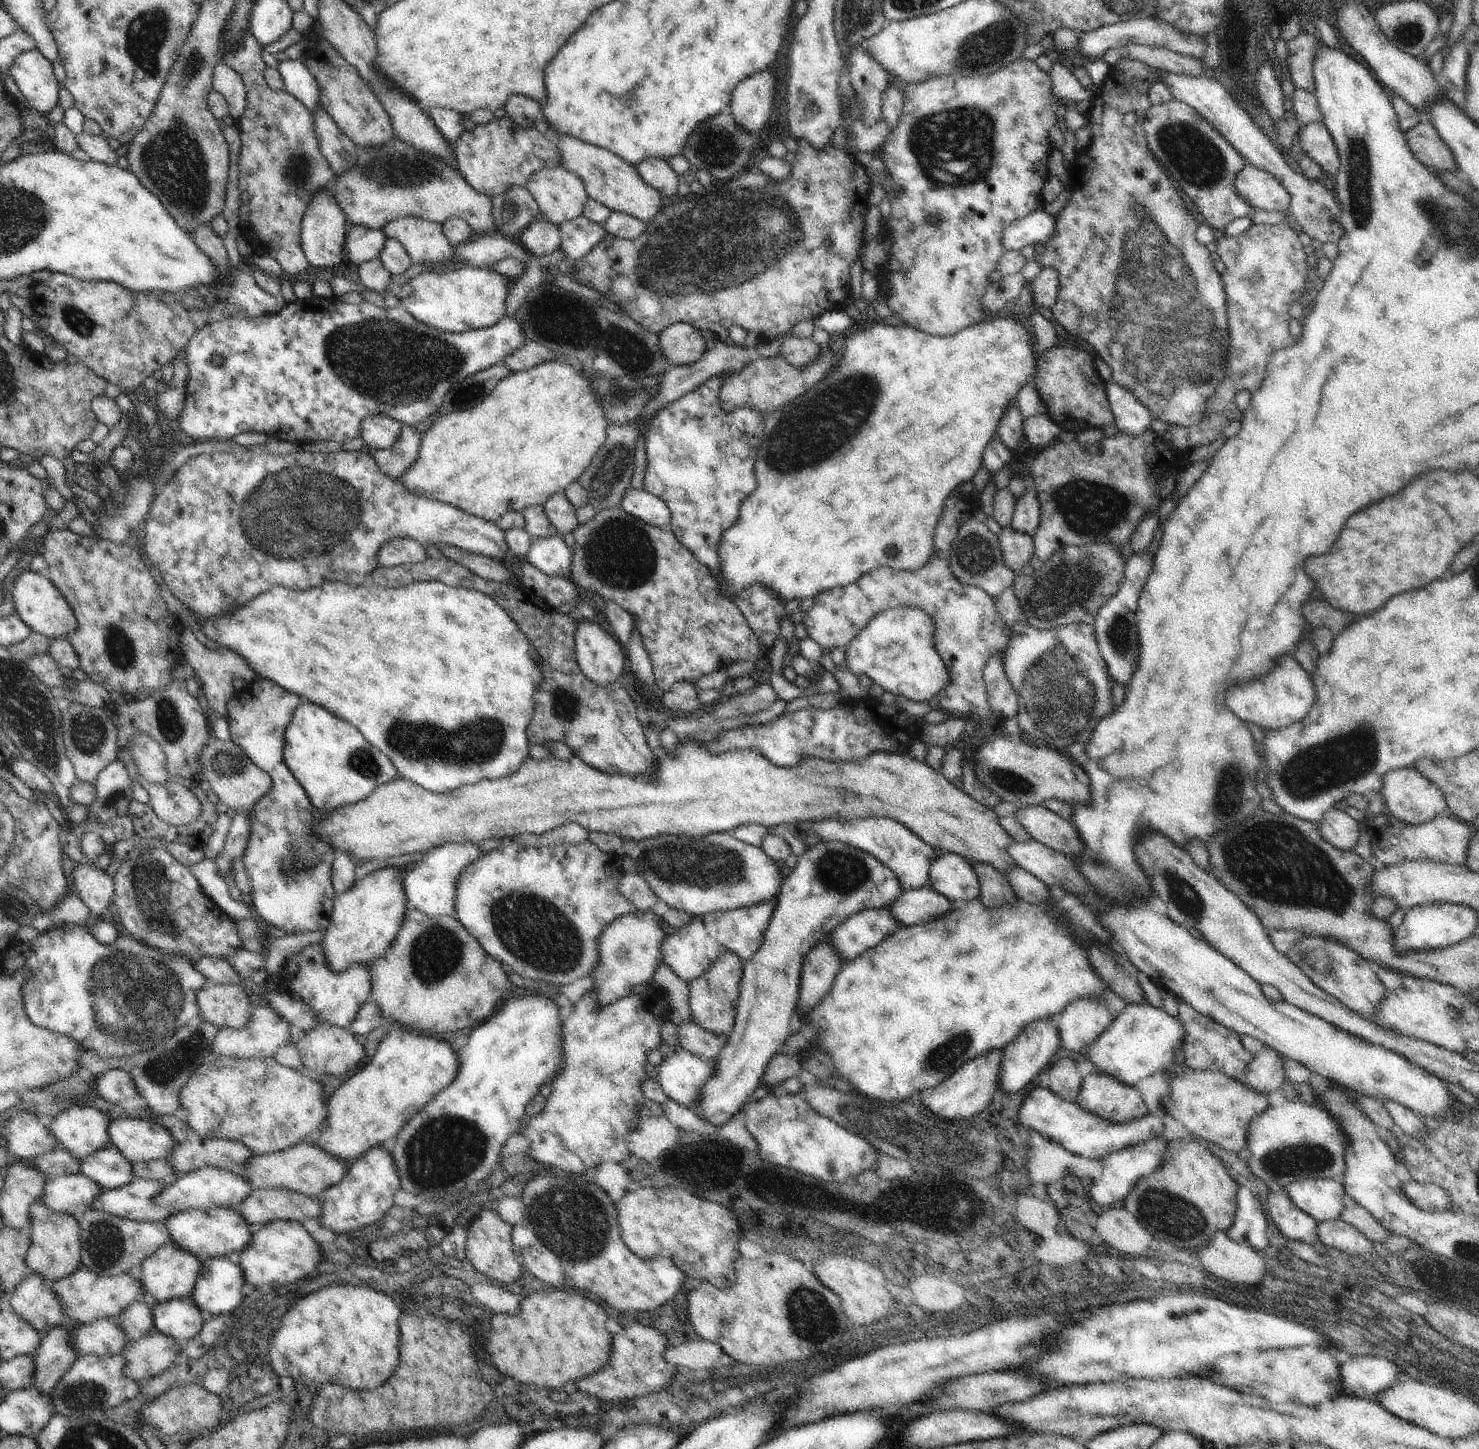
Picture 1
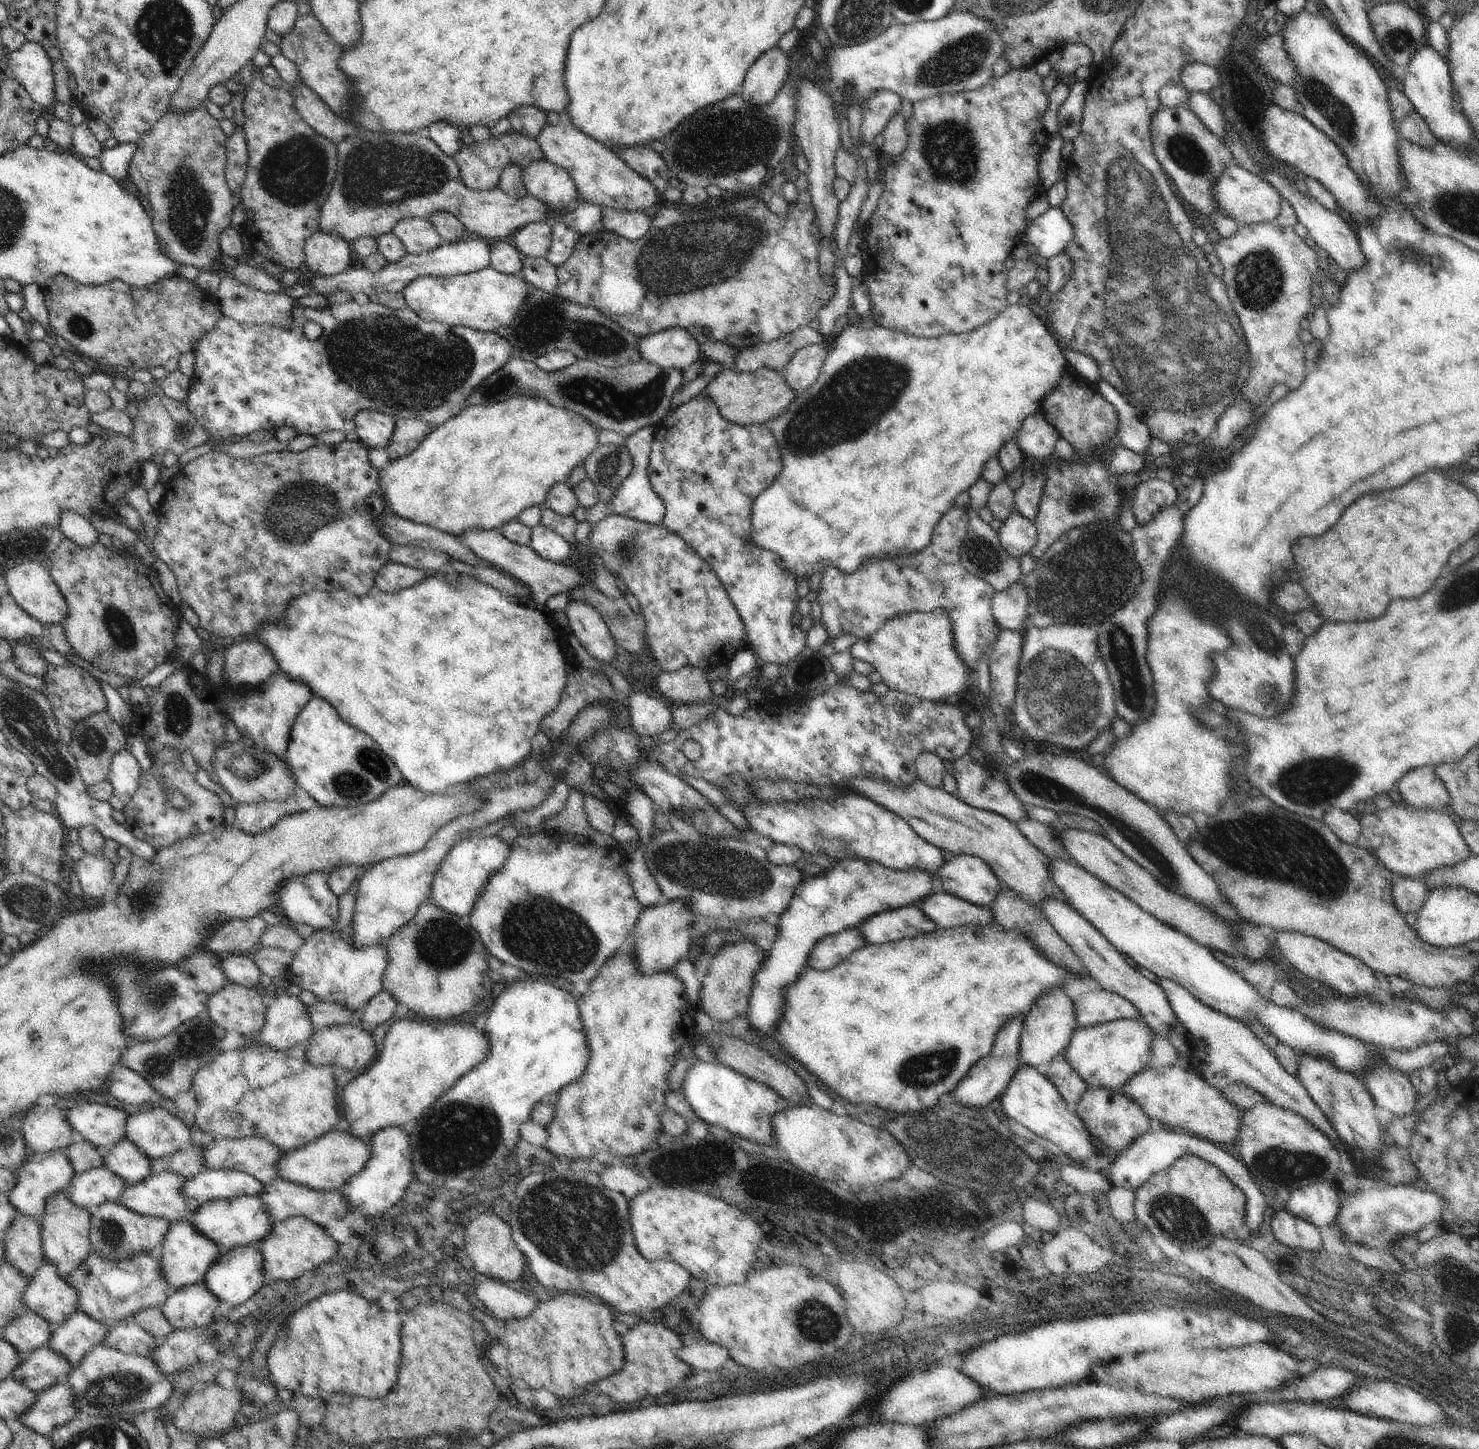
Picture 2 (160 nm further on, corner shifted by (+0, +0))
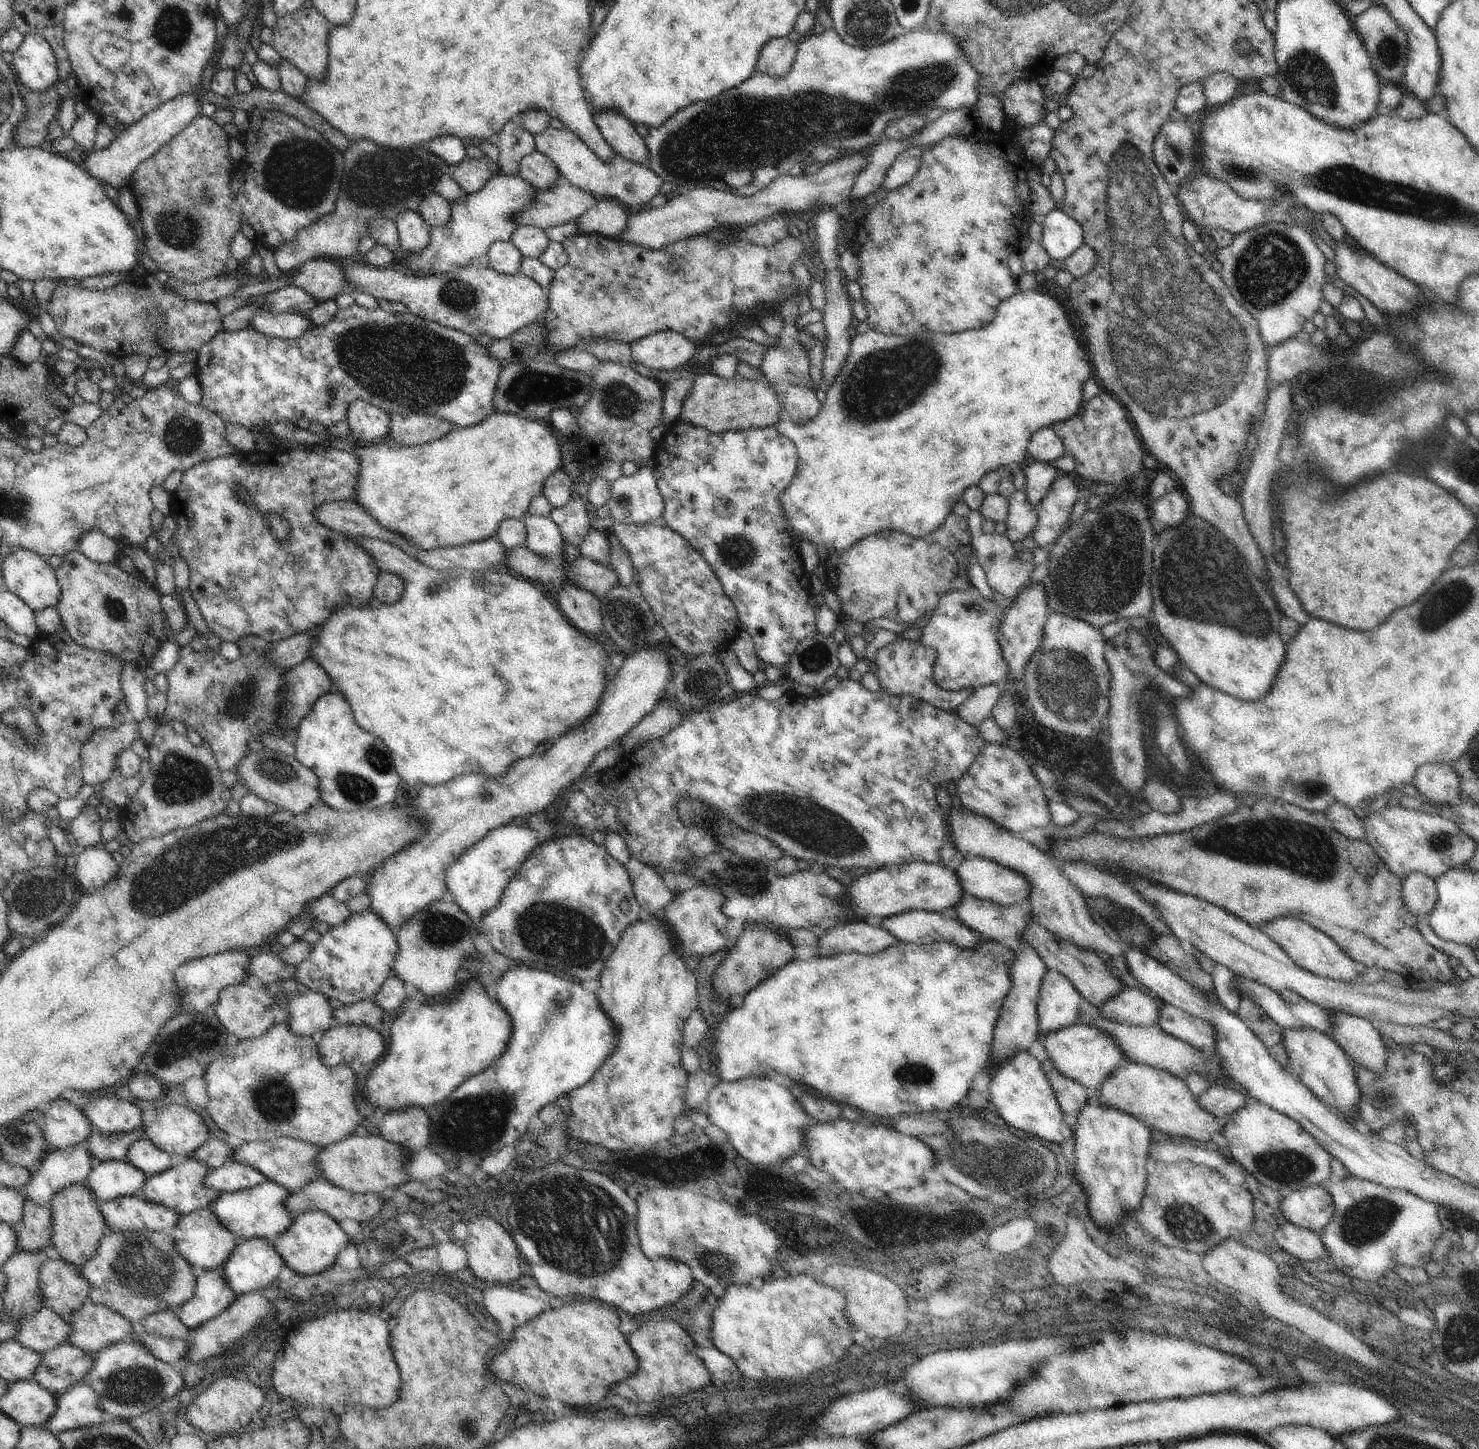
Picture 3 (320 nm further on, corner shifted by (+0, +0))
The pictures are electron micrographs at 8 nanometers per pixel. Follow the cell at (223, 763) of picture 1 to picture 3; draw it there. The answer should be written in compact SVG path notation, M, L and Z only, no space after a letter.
M267 748L256 752L250 750L236 764L236 772L237 778L244 782L249 792L292 814L308 812L314 804L321 802L316 774L304 767L304 764L301 764L294 756L286 756L286 754Z

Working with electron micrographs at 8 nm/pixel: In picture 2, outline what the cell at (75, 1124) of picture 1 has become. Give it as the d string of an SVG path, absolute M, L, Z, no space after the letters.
M78 1104L70 1109L66 1120L77 1141L90 1142L105 1151L124 1139L124 1124L128 1116L124 1110L102 1104Z

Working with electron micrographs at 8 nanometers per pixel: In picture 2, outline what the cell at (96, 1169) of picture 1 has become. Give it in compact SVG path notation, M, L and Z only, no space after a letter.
M123 1139L103 1151L102 1165L120 1176L128 1186L150 1177L152 1160L130 1140Z

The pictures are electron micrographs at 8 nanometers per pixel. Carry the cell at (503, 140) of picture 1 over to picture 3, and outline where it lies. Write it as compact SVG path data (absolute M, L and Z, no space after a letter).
M488 156L481 158L464 158L455 168L452 180L460 186L466 195L474 194L486 186L486 182L499 173L499 162L494 162Z

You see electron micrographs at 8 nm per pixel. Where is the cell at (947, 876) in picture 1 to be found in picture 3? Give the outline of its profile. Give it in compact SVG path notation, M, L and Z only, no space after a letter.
M966 856L955 870L964 894L1002 906L1027 902L1030 884L1022 873L994 860Z

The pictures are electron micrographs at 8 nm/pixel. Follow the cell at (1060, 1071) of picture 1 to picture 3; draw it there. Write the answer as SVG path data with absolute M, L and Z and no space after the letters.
M1044 1060L1041 1066L1052 1086L1056 1099L1060 1102L1062 1112L1067 1118L1073 1119L1090 1102L1086 1088L1080 1082L1064 1076L1052 1060Z

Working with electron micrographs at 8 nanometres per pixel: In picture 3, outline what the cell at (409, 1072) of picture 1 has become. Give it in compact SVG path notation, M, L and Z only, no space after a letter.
M470 975L466 978L470 980L452 1002L412 1003L394 1022L388 1054L365 1082L362 1096L373 1108L382 1107L384 1114L410 1106L431 1108L504 1054L512 1038L512 1018L498 1000L486 994L478 980Z

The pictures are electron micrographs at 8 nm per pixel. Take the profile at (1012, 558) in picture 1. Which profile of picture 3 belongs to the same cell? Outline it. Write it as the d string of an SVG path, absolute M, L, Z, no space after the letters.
M1025 490L1015 491L1009 498L1006 538L1014 543L1028 538L1038 524L1035 507L1028 502Z

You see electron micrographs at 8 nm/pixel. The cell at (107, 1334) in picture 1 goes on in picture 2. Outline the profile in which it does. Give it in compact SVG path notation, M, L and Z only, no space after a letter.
M133 1320L116 1321L110 1324L110 1332L104 1338L102 1346L114 1348L124 1354L136 1354L150 1357L158 1348L160 1340L150 1336Z

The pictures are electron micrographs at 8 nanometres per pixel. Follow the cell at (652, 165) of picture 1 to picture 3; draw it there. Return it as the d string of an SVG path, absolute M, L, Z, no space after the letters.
M608 110L593 114L594 123L600 134L617 155L630 162L648 165L648 146L644 142L644 132L636 124L632 124L626 116L616 110Z

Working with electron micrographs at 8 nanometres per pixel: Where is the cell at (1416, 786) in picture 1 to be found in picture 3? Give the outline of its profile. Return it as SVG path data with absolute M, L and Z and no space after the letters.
M1432 763L1420 766L1412 778L1412 785L1429 803L1452 806L1459 801L1460 776L1450 763Z

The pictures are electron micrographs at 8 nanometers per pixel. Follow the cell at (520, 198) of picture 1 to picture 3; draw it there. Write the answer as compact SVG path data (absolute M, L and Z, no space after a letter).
M518 118L511 119L495 137L500 149L499 173L506 176L520 174L520 162L535 150L535 136L524 130Z

